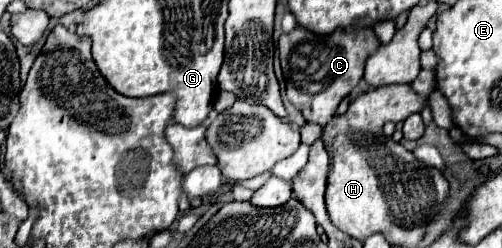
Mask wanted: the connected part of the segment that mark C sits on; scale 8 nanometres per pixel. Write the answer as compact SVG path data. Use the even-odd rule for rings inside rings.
M297 26L293 32L283 34L279 38L279 58L281 58L281 68L283 68L283 74L285 74L289 102L297 110L301 110L301 114L305 116L305 120L309 124L325 126L335 116L335 110L337 110L339 102L343 98L347 98L349 92L359 84L359 80L363 78L365 60L379 46L381 46L381 42L379 42L379 38L375 36L375 32L371 28L351 28L349 32L347 30L335 30L333 34L317 36L317 34L311 34L309 30L305 30L305 28Z

